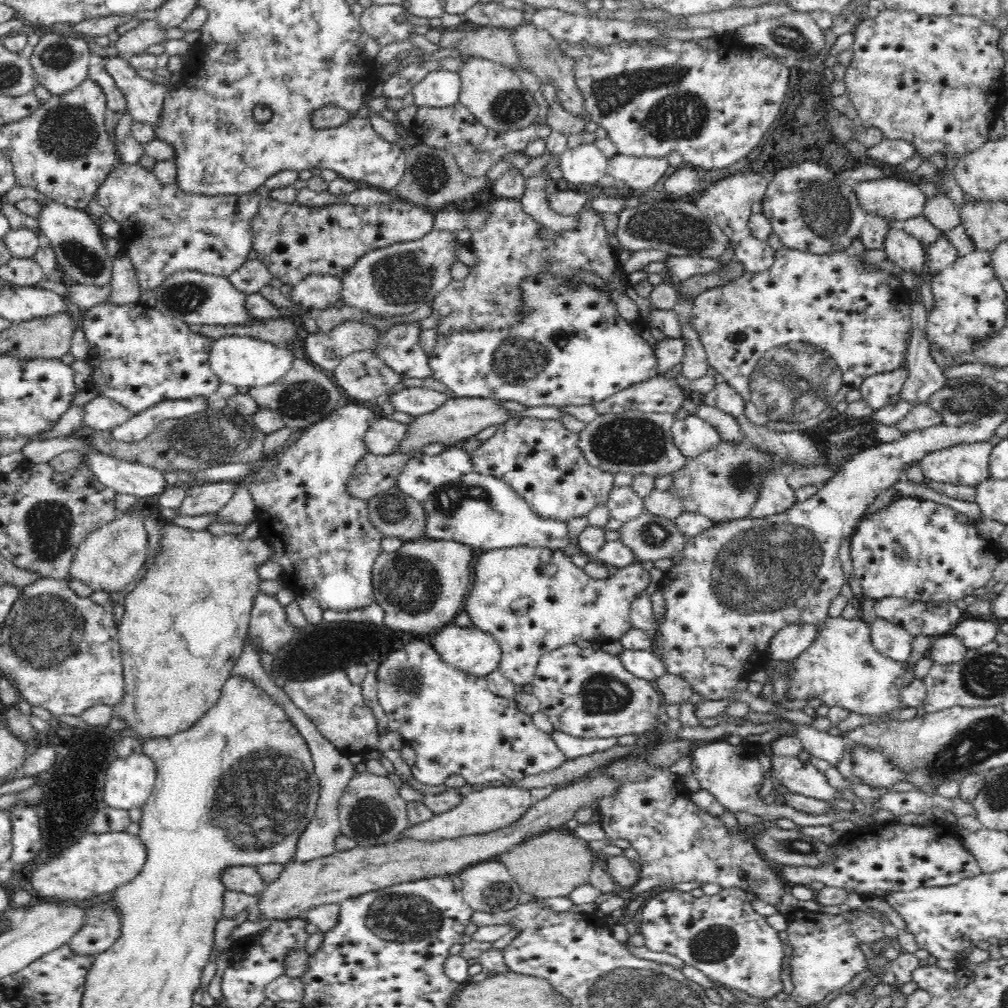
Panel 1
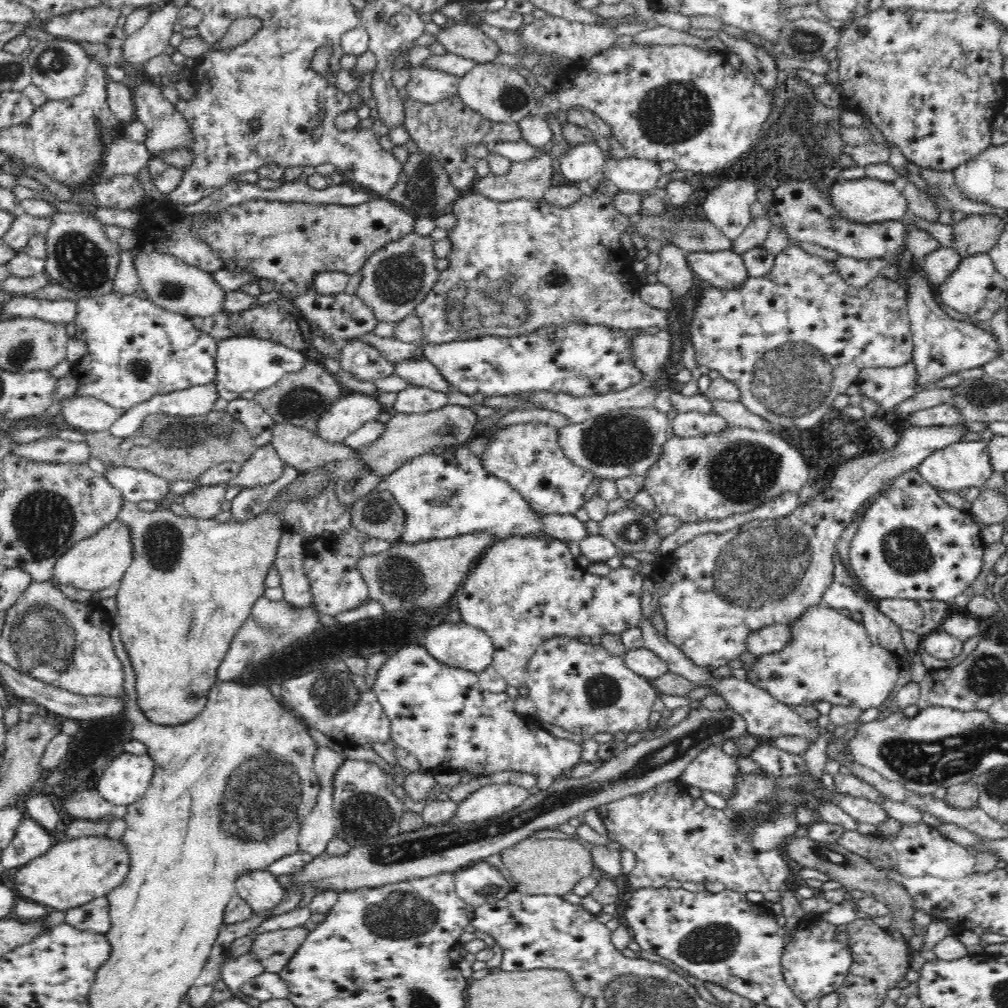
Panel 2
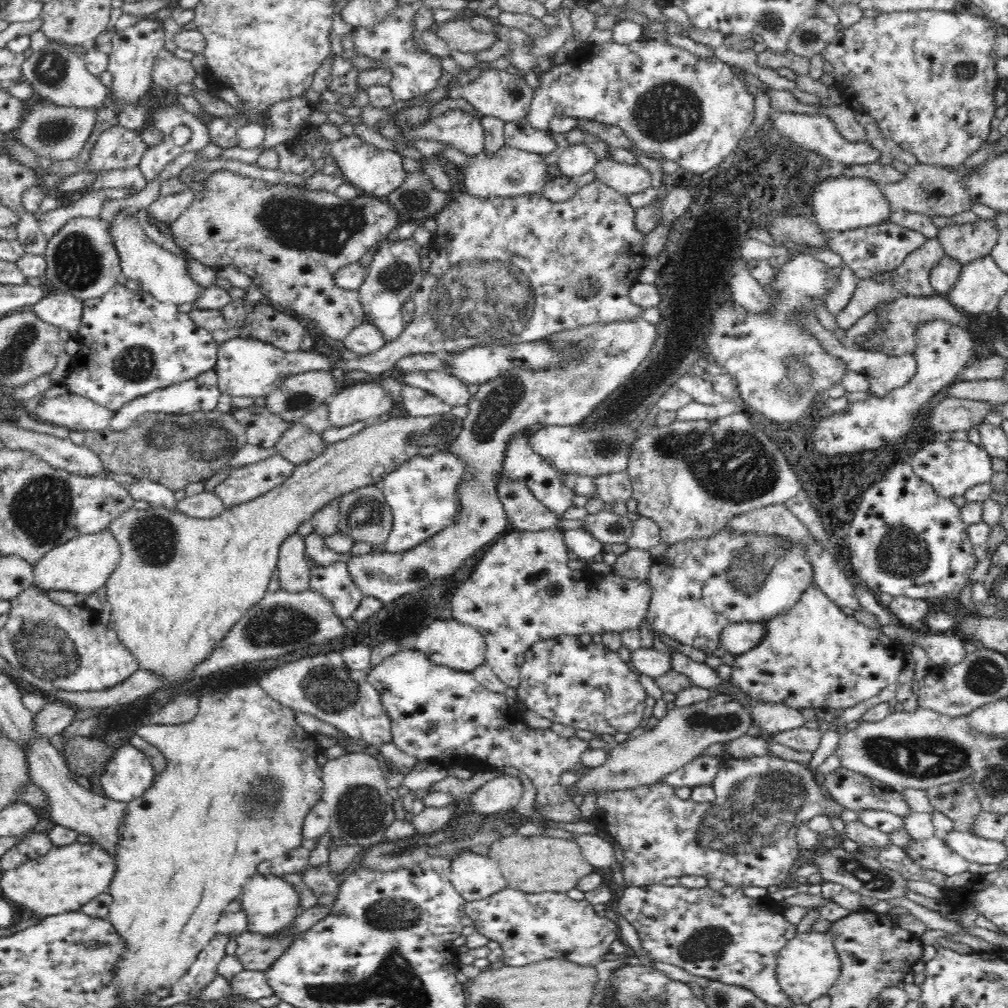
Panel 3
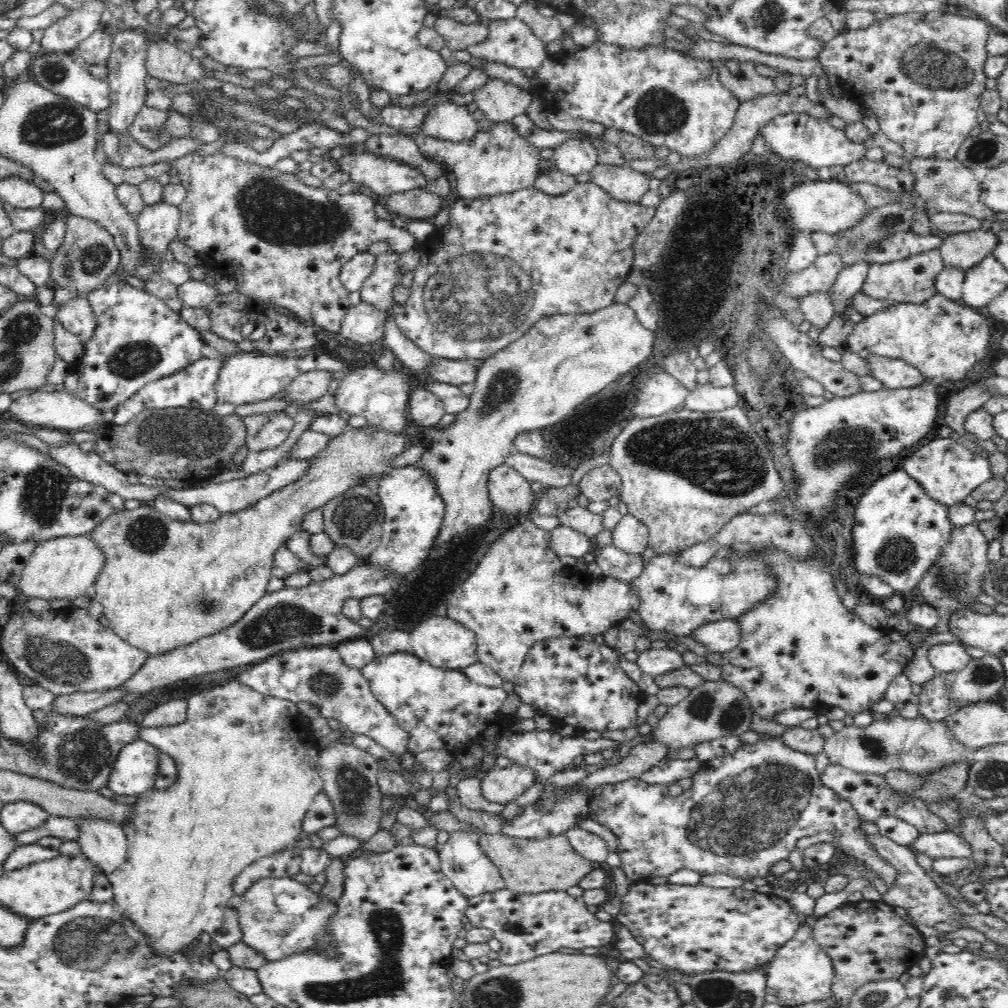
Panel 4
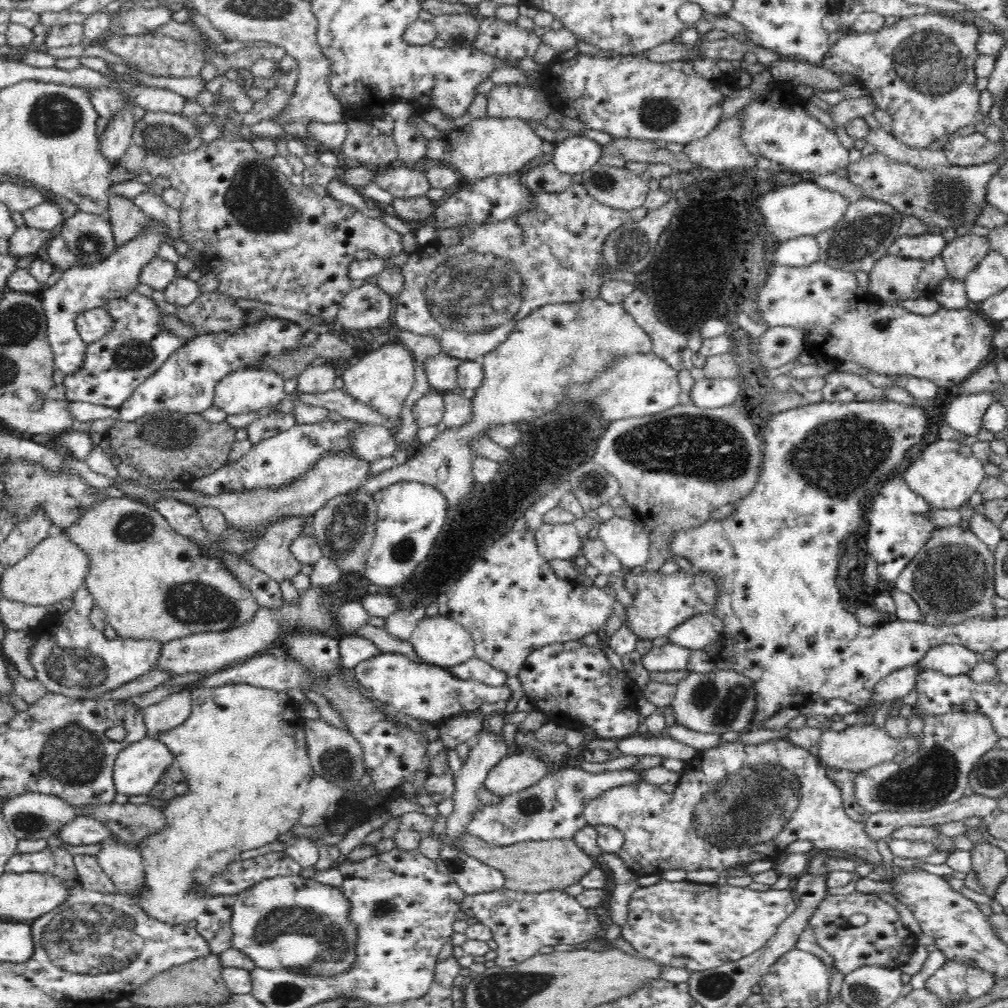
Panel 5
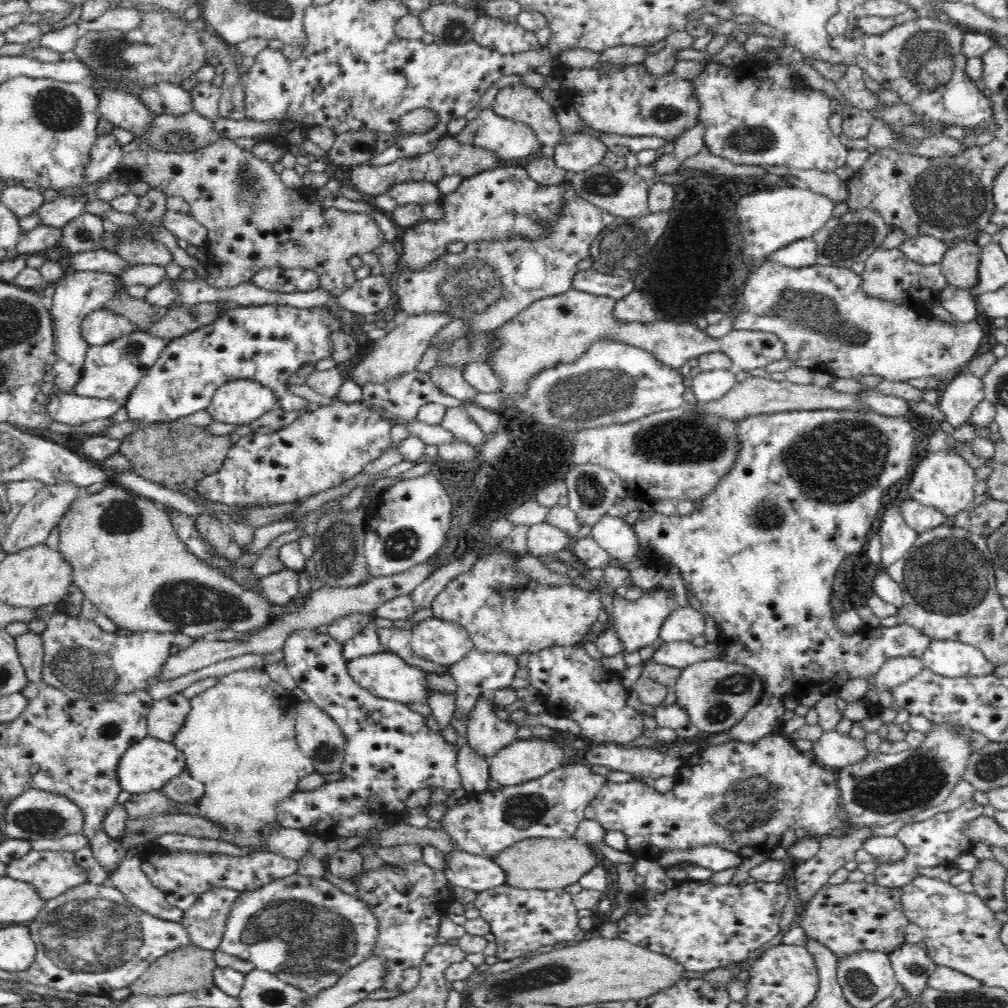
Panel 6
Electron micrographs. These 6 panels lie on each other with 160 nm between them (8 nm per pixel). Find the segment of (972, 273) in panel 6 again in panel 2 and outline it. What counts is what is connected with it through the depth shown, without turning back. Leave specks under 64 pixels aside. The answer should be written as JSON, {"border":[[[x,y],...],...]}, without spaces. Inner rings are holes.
{"border":[[[969,212],[961,221],[954,223],[955,249],[962,259],[988,253],[1004,234],[1006,225],[1006,220],[995,214]]]}

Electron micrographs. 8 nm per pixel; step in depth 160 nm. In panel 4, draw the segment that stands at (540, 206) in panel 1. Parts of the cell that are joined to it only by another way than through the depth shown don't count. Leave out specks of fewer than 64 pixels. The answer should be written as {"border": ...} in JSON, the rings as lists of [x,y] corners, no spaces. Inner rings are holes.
{"border":[[[510,121],[498,123],[492,132],[480,131],[474,140],[463,143],[426,136],[416,136],[412,140],[415,142],[416,152],[421,152],[427,159],[438,163],[444,162],[452,168],[454,194],[461,198],[480,198],[534,187],[535,178],[540,175],[540,151],[524,141]]]}

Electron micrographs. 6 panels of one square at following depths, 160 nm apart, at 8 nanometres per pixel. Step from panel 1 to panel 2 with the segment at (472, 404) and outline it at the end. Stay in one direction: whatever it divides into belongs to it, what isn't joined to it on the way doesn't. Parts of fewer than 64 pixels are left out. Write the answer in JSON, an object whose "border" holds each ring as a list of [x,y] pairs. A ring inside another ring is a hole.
{"border":[[[447,404],[438,410],[420,414],[404,414],[396,413],[390,421],[387,422],[386,430],[382,436],[374,441],[369,447],[364,450],[358,450],[363,453],[361,460],[363,460],[376,474],[388,476],[392,474],[397,468],[400,468],[404,463],[410,462],[415,456],[432,452],[434,446],[454,447],[455,445],[466,445],[470,440],[476,437],[475,426],[480,420],[476,415],[472,406],[462,406],[458,404]]]}

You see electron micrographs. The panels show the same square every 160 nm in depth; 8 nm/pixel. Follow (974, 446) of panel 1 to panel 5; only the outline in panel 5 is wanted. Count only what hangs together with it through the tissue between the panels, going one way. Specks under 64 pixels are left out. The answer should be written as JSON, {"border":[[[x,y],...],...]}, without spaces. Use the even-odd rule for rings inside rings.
{"border":[[[959,438],[930,443],[904,472],[905,481],[916,494],[925,498],[934,509],[961,508],[986,477],[986,460],[978,459],[972,447]]]}

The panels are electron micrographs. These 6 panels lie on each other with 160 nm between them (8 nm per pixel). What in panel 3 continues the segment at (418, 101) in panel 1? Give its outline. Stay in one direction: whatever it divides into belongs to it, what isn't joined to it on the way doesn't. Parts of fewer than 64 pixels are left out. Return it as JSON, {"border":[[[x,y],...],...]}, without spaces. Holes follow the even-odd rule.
{"border":[[[420,2],[400,4],[389,19],[377,24],[373,29],[358,27],[355,30],[355,48],[351,54],[364,55],[372,60],[384,62],[385,68],[389,68],[393,74],[390,88],[396,101],[412,100],[429,94],[440,86],[440,81],[443,79],[440,59],[431,53],[418,53],[412,39],[414,38],[412,32],[412,24],[415,24],[414,14],[421,6]]]}

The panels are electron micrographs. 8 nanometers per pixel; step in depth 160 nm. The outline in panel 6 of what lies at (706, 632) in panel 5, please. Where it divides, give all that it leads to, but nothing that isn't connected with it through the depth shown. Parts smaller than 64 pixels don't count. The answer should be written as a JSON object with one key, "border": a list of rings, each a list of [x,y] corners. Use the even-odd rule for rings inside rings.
{"border":[[[689,605],[678,608],[668,620],[660,632],[660,638],[664,643],[692,642],[694,638],[702,637],[706,630],[705,612],[691,608]]]}

